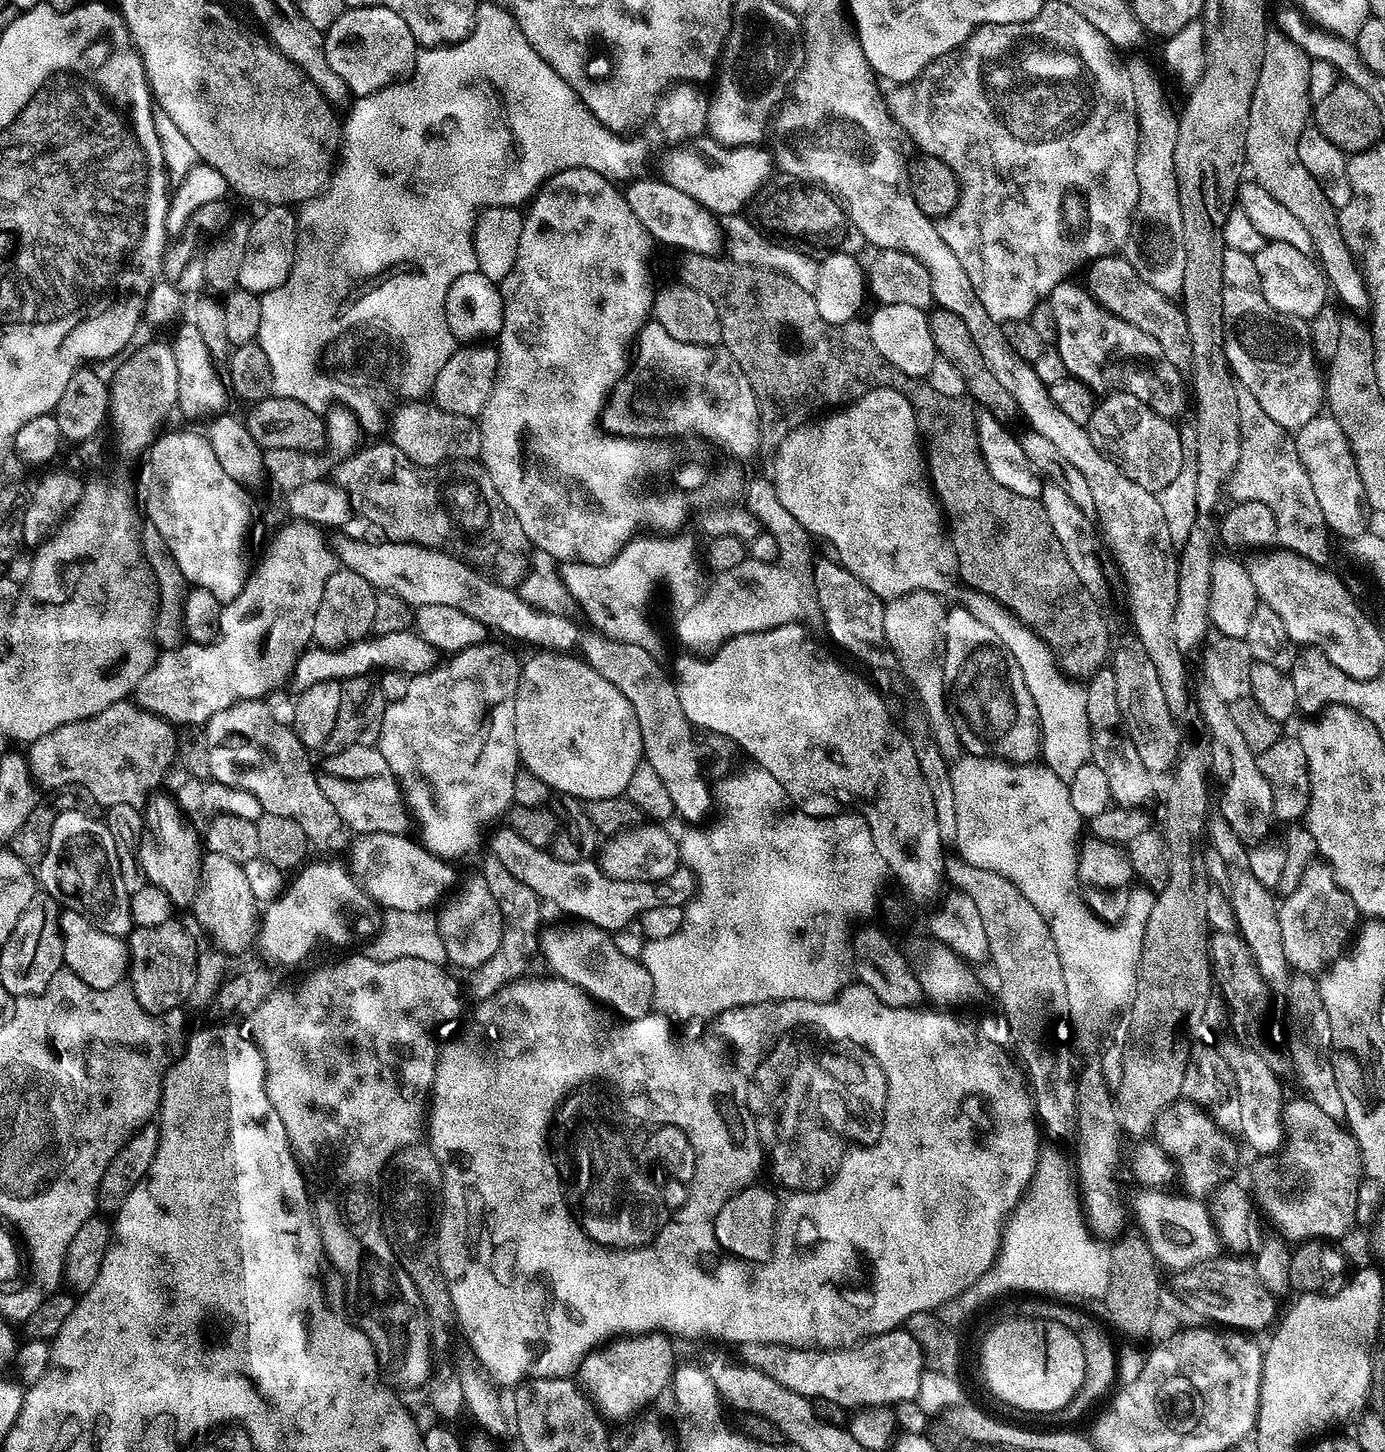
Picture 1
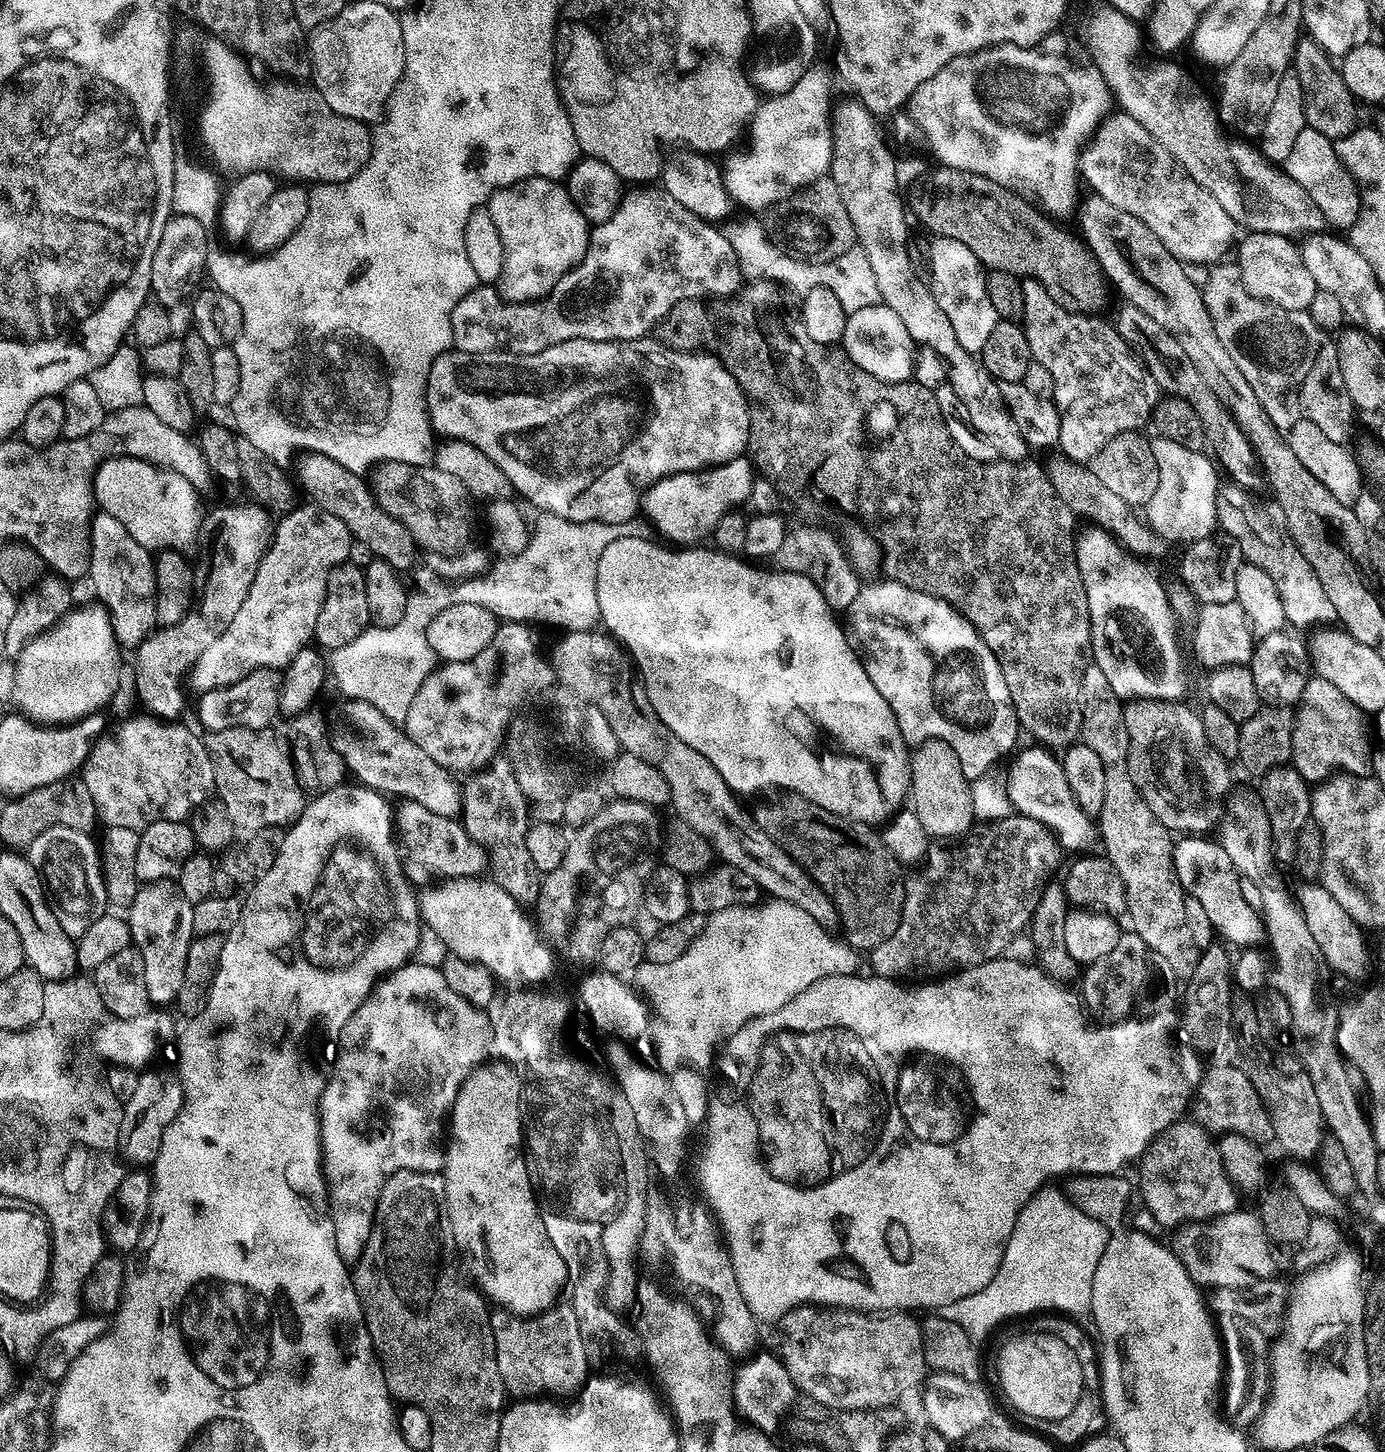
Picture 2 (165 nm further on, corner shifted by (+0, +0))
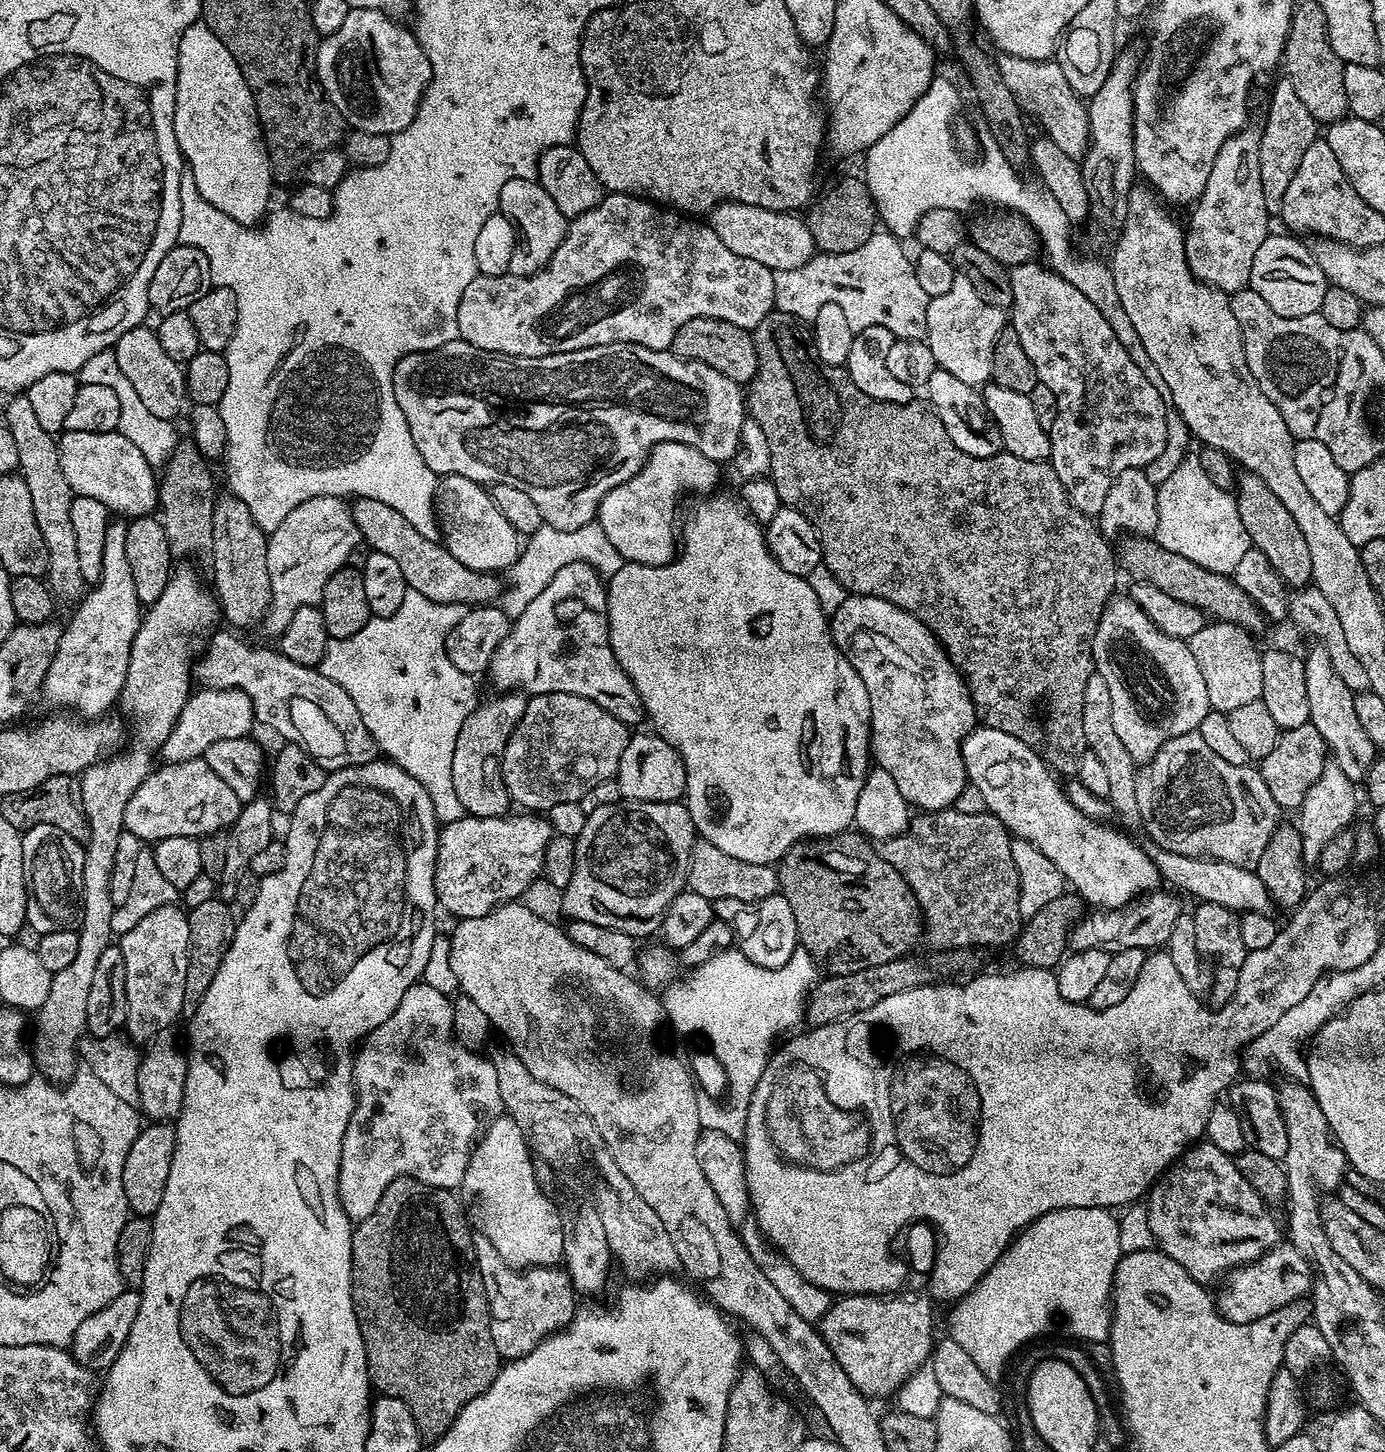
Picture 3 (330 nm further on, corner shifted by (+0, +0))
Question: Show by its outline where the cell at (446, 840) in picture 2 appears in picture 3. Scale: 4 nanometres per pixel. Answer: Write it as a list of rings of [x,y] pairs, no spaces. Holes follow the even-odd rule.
[[[520,814],[524,816],[509,815],[507,818],[502,816],[469,816],[464,815],[458,822],[450,822],[443,825],[440,829],[440,845],[438,846],[438,854],[436,855],[436,894],[438,904],[441,909],[444,908],[450,915],[456,916],[460,920],[466,918],[478,918],[492,911],[493,908],[509,902],[516,902],[521,899],[520,896],[532,883],[537,879],[541,879],[544,870],[544,855],[546,854],[546,846],[552,841],[554,835],[551,824],[547,819],[541,818],[536,814]]]

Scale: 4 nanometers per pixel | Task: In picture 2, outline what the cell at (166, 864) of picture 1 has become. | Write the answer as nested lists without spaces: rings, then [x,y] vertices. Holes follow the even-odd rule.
[[[161,878],[141,883],[137,887],[134,902],[126,909],[132,944],[144,963],[148,998],[153,1005],[171,1005],[182,986],[182,974],[186,970],[186,954],[194,939],[193,905],[193,901],[187,900],[180,893],[179,883],[172,881],[171,884],[168,878]]]

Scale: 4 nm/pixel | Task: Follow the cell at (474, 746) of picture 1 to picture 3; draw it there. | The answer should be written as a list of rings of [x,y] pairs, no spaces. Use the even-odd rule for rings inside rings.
[[[582,562],[562,566],[546,590],[542,590],[542,594],[538,594],[538,598],[534,598],[534,602],[530,602],[530,606],[526,606],[526,610],[522,610],[522,614],[511,621],[506,638],[502,638],[502,646],[494,650],[494,658],[487,666],[486,676],[492,679],[496,687],[493,689],[496,690],[519,690],[532,696],[565,692],[590,698],[590,702],[602,706],[602,710],[614,714],[614,718],[629,726],[635,726],[646,716],[644,703],[634,682],[626,670],[618,666],[618,658],[614,658],[614,650],[610,646],[608,590],[605,581],[595,568]]]

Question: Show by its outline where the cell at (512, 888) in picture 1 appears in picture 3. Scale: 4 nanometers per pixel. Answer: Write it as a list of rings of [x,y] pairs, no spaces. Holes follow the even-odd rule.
[[[519,690],[492,695],[496,696],[489,700],[481,699],[477,703],[462,730],[458,730],[458,742],[454,742],[454,791],[458,793],[464,811],[469,816],[507,817],[510,812],[508,791],[504,776],[500,773],[500,759],[514,726],[518,726],[526,710],[529,697]]]

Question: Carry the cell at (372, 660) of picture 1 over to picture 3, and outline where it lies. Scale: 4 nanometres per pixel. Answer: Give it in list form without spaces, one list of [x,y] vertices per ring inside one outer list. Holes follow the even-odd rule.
[[[201,687],[188,697],[186,706],[182,708],[182,714],[178,716],[174,730],[170,730],[170,738],[166,738],[166,742],[159,750],[159,755],[165,756],[163,759],[169,764],[199,760],[214,742],[248,736],[251,733],[252,724],[256,723],[256,710],[252,705],[252,699],[242,690]]]

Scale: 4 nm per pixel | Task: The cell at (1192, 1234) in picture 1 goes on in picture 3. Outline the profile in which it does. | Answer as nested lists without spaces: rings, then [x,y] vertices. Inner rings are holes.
[[[1281,1242],[1262,1254],[1259,1260],[1244,1264],[1241,1268],[1233,1268],[1227,1273],[1223,1284],[1220,1296],[1215,1297],[1220,1315],[1230,1322],[1245,1324],[1266,1318],[1266,1314],[1307,1297],[1314,1287],[1314,1273],[1308,1259],[1293,1244]]]

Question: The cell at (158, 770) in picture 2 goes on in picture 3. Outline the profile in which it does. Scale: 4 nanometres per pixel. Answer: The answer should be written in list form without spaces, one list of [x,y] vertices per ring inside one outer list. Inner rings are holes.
[[[207,759],[165,763],[163,767],[148,773],[126,805],[126,831],[140,841],[155,842],[171,836],[203,838],[230,829],[239,818],[242,801],[210,768]]]

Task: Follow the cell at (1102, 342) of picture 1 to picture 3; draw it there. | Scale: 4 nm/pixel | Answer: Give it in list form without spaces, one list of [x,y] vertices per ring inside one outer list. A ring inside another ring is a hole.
[[[1029,262],[1015,265],[1007,273],[1013,291],[1010,327],[1018,334],[1030,362],[1034,362],[1037,381],[1054,390],[1056,421],[1050,429],[1050,463],[1054,474],[1058,474],[1058,482],[1062,482],[1072,505],[1082,510],[1082,514],[1096,518],[1118,474],[1128,468],[1147,469],[1147,464],[1154,463],[1163,454],[1168,444],[1170,408],[1165,393],[1157,387],[1153,377],[1134,366],[1101,311],[1057,271],[1045,267],[1040,262]]]

